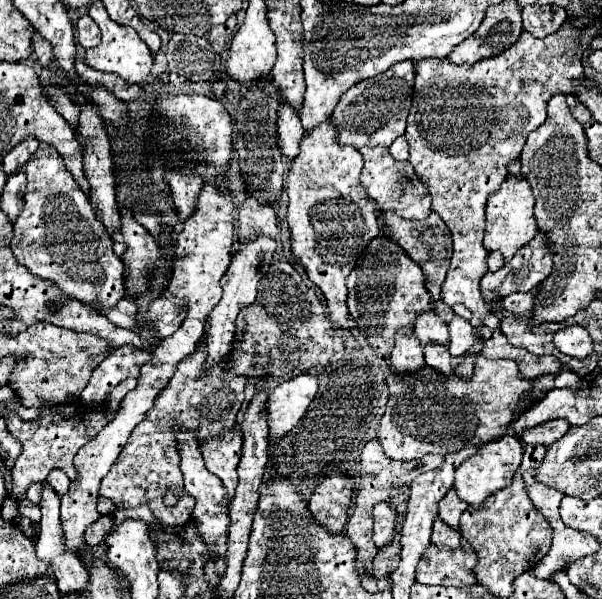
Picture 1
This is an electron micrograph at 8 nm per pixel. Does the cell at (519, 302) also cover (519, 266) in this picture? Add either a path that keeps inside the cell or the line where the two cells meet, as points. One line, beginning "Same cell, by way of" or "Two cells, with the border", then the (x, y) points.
Two cells, with the border (500, 299), (506, 298), (507, 296), (514, 294), (515, 292), (530, 292), (531, 290), (533, 290), (533, 288), (539, 286)

